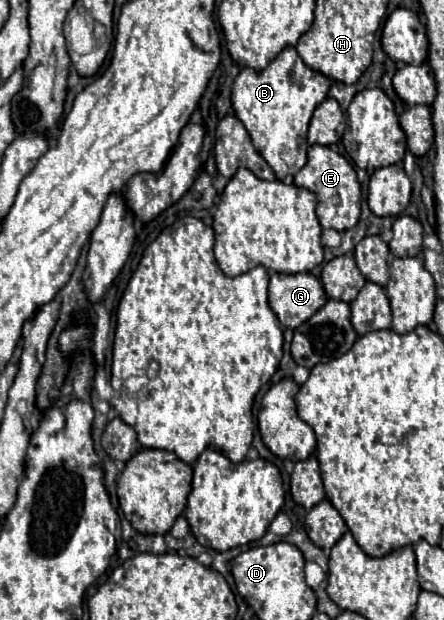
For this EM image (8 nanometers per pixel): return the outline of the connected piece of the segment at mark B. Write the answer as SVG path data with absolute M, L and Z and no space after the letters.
M292 47L284 49L264 71L256 73L254 69L246 67L234 79L234 85L232 85L232 109L234 109L236 117L244 123L244 127L246 127L250 139L252 139L254 149L274 169L278 181L282 181L286 175L294 175L296 171L300 171L306 165L308 123L310 123L310 117L312 117L314 109L326 99L328 89L330 89L330 79L324 77L318 71L308 69L304 65L304 61L298 57L296 49L292 49Z

